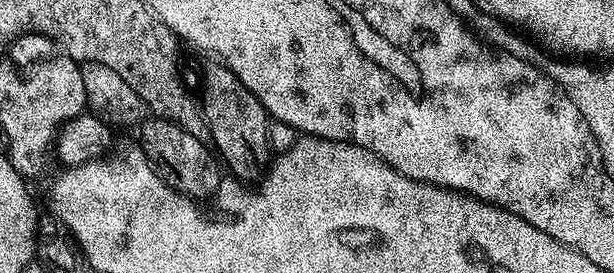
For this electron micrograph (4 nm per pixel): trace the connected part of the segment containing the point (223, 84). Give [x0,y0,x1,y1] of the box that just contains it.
[203,60,271,184]

